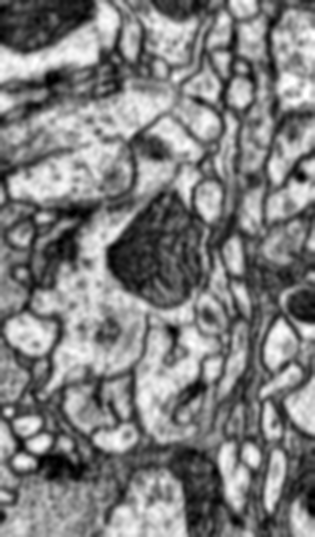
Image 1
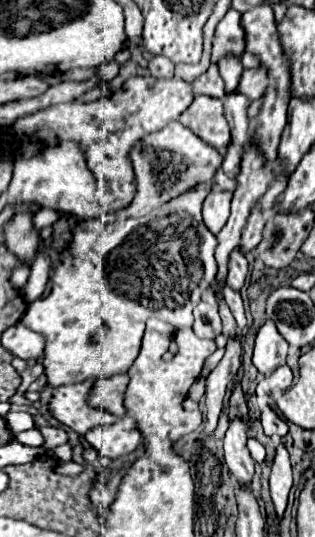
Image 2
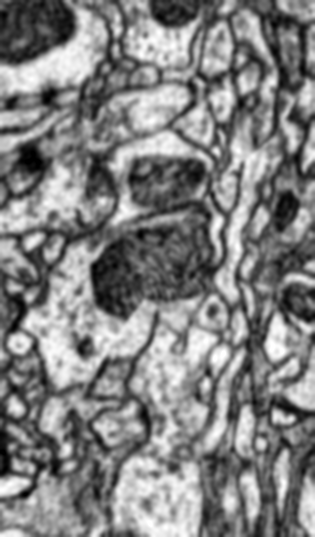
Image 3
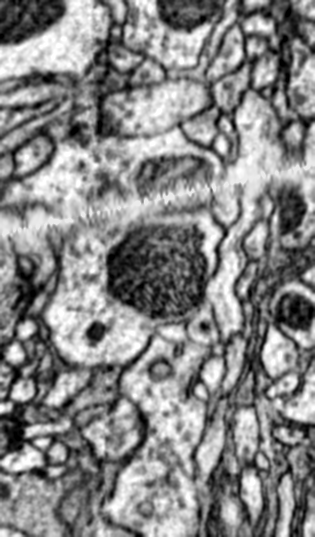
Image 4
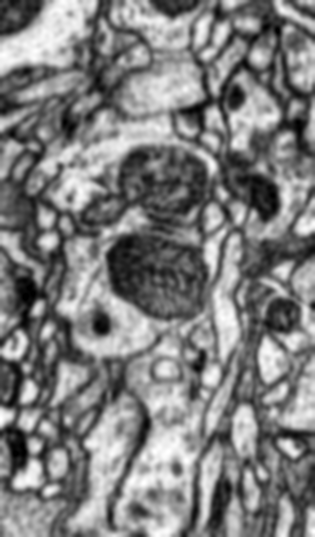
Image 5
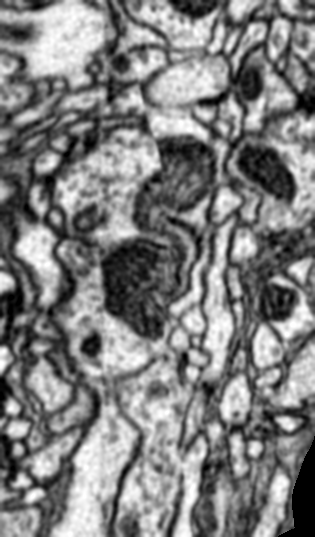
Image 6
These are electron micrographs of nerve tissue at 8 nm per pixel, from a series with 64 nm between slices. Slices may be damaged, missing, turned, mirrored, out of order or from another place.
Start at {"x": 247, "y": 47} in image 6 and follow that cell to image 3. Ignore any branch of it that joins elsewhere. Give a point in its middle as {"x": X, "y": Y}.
{"x": 224, "y": 99}

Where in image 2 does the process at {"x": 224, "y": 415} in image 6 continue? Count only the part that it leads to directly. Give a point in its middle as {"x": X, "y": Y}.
{"x": 240, "y": 462}

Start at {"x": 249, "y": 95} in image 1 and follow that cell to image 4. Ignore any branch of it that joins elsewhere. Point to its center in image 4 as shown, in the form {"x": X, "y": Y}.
{"x": 265, "y": 76}

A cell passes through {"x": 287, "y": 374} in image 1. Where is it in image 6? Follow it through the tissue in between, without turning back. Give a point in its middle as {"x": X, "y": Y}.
{"x": 270, "y": 378}

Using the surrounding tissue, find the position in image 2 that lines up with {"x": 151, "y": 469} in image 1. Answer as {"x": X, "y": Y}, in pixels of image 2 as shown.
{"x": 153, "y": 463}

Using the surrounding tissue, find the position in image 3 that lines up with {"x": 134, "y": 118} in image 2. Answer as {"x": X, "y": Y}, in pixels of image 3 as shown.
{"x": 117, "y": 126}

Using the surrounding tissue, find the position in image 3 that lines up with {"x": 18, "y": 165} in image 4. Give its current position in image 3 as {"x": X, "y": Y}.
{"x": 11, "y": 191}

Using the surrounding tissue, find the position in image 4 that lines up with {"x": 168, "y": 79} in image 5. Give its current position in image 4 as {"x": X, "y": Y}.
{"x": 180, "y": 93}

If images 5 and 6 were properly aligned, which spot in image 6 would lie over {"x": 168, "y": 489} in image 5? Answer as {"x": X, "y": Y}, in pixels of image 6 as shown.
{"x": 156, "y": 508}

